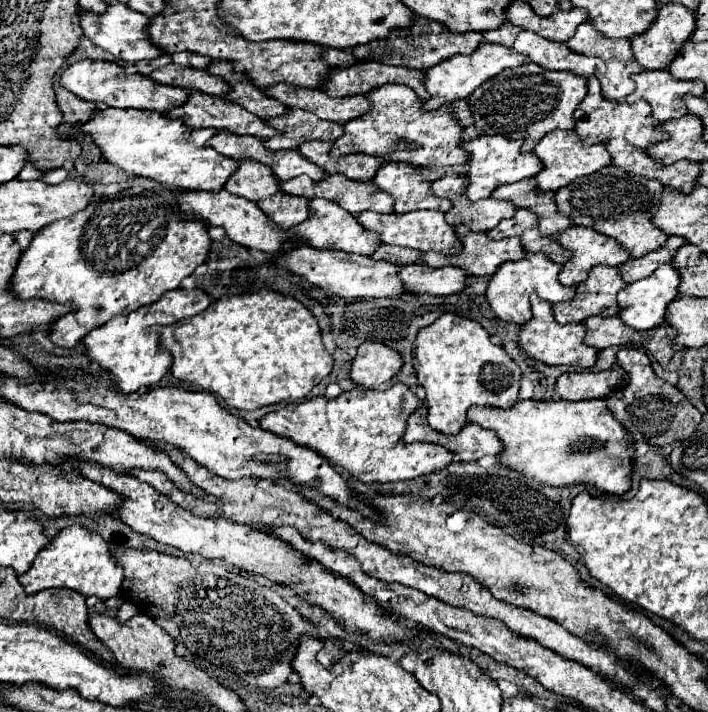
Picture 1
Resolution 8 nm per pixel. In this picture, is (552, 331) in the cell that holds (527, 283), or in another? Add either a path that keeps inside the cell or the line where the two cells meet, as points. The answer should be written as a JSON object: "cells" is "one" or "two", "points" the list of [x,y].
{"cells":"two","points":[[522,326],[533,318],[530,302],[532,294],[538,295],[538,298],[544,299],[555,306]]}

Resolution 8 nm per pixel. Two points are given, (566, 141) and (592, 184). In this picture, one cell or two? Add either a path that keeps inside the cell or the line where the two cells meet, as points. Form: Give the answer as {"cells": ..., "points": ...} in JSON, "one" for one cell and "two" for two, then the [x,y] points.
{"cells":"two","points":[[554,192],[574,183],[581,177],[592,175],[603,167],[612,164]]}

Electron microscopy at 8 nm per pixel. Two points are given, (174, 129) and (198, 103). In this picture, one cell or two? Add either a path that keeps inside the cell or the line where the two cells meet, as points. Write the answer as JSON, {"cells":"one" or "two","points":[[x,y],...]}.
{"cells":"two","points":[[166,114],[171,119],[182,119],[186,126],[194,127],[198,130],[214,128],[218,132]]}

